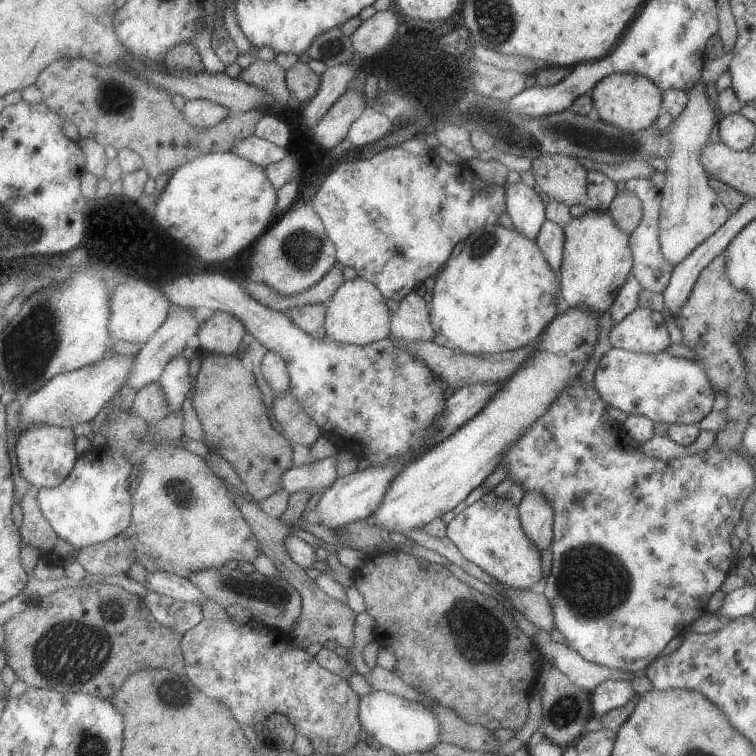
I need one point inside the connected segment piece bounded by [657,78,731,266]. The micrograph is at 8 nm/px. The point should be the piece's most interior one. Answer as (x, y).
(689, 212)

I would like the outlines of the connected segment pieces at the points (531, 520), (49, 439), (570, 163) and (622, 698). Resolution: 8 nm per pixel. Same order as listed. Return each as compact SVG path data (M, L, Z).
M535 490L523 496L519 506L519 516L523 524L523 532L539 552L547 550L553 541L554 514L551 504Z
M33 424L25 432L21 432L21 438L16 445L19 468L23 478L35 487L34 493L43 488L57 488L71 476L80 458L76 446L77 438L71 427L49 424Z
M538 154L532 160L532 174L542 197L563 202L567 207L585 205L586 170L568 155Z
M605 680L590 694L593 716L601 717L605 712L625 706L635 692L627 680Z

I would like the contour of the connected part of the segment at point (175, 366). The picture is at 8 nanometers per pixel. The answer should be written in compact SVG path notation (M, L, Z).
M180 355L167 364L160 380L163 392L167 396L167 402L173 412L181 412L183 402L193 390L193 376L191 376L191 364L185 356Z

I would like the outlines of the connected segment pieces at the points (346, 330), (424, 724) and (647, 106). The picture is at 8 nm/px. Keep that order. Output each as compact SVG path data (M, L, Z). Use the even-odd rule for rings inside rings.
M356 277L346 281L331 302L328 303L326 316L327 339L343 344L371 345L390 338L391 310L387 306L387 298L373 282Z
M375 691L360 698L359 708L362 728L372 735L379 745L403 754L431 753L437 744L443 743L441 720L426 705L407 700L399 695L385 691Z
M611 74L600 79L589 93L602 123L631 134L654 126L662 112L661 90L647 78L635 74Z

